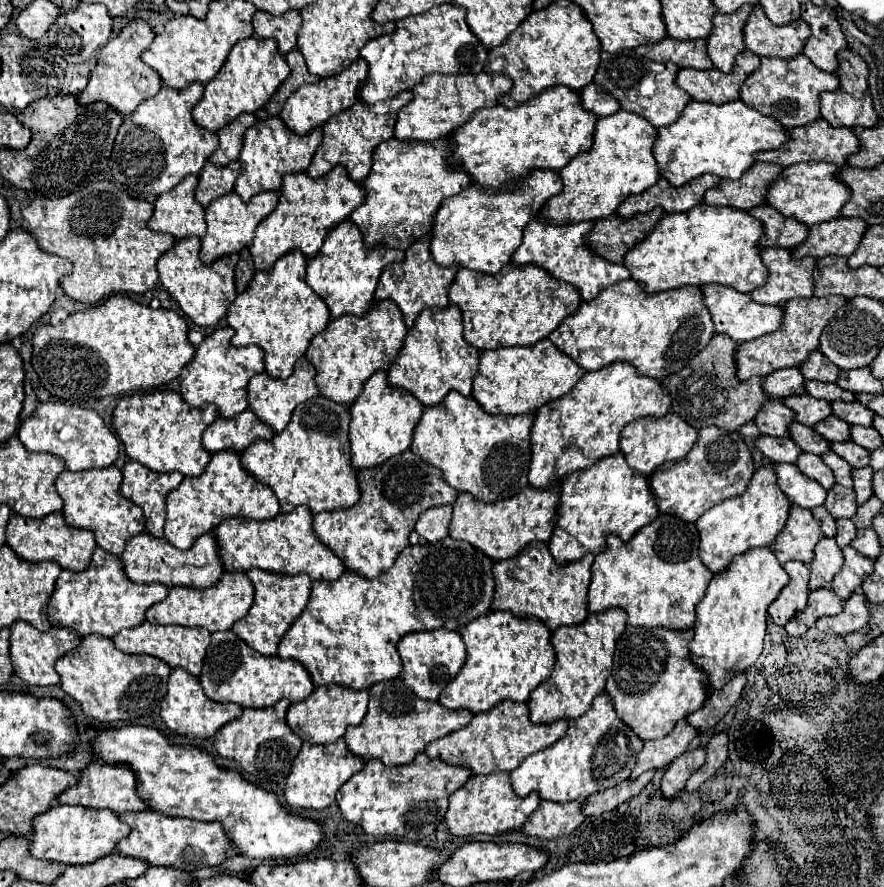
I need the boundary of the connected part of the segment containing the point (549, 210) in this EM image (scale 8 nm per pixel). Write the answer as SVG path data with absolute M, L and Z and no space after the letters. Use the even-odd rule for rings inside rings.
M617 111L609 117L599 117L593 133L593 147L587 153L579 153L559 169L563 181L563 191L551 197L537 217L547 219L549 223L579 223L595 221L599 217L609 217L615 209L629 197L643 193L653 187L659 179L659 167L653 159L653 143L657 129L643 121L631 111Z

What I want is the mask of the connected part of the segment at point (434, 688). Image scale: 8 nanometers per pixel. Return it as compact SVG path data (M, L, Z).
M443 627L433 629L433 631L407 633L405 637L401 637L397 651L403 661L403 671L401 671L399 679L409 689L413 689L421 699L433 699L433 701L437 701L437 697L441 695L445 685L449 685L449 681L453 681L453 677L457 677L457 673L461 671L465 657L467 657L461 635L457 631L447 631Z

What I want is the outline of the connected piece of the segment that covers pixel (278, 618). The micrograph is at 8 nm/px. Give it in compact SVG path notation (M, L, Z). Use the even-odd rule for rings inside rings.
M249 569L247 577L253 583L253 589L255 589L255 601L253 601L253 607L249 609L247 617L237 621L231 627L231 631L239 633L239 637L253 651L267 655L267 657L273 657L277 653L281 637L285 635L285 631L291 627L291 623L301 615L301 611L307 605L309 591L311 591L311 579L305 573L287 577L287 575L267 573L267 571L261 571L261 569Z

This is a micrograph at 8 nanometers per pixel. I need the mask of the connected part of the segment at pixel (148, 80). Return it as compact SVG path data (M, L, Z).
M137 19L137 21L127 23L115 39L109 39L101 47L97 67L95 67L95 71L91 71L91 79L89 79L85 91L79 93L77 103L89 105L93 101L103 101L103 103L111 105L113 111L117 111L121 115L129 115L137 109L137 105L141 101L157 95L161 89L159 75L139 59L139 53L147 49L147 45L153 41L153 37L155 37L155 33L145 21Z

